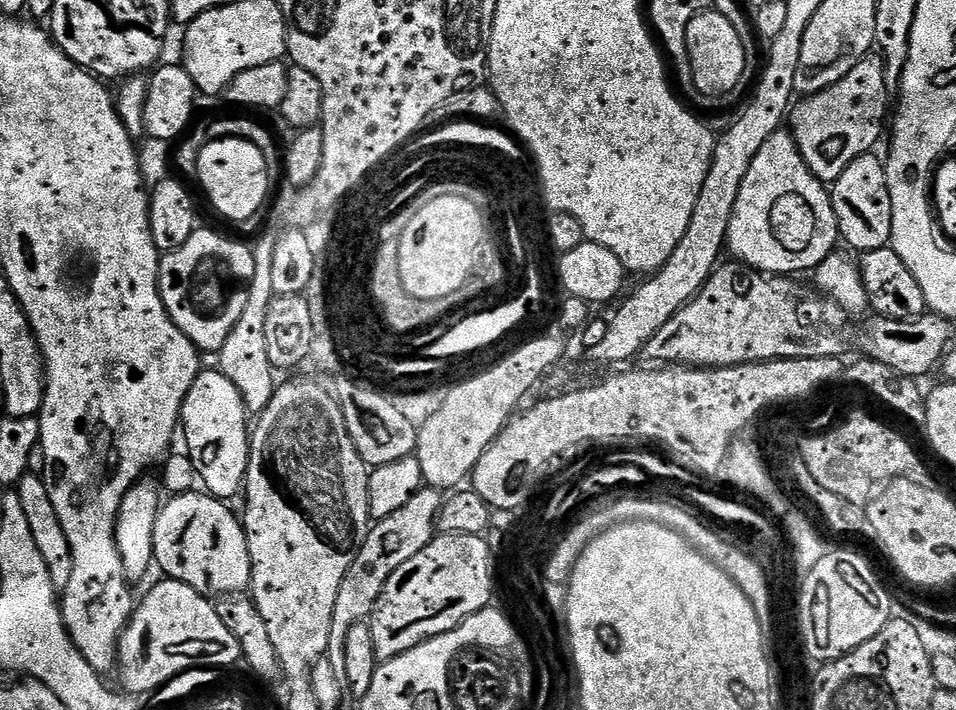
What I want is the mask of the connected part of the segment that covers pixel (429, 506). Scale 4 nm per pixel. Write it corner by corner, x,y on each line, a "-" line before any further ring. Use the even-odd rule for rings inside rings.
423,487
406,502
406,506
394,510
386,518
375,521
369,527
366,542
358,550
350,570
346,570
346,578
342,578
342,586
338,586
338,602
334,602
334,618
330,618
330,642
328,643
327,660
340,681
346,678
346,634
355,624
365,623
371,617
374,606
394,570
402,566
402,562
410,562
418,550
422,550
437,535
434,523
440,513
442,496
435,488

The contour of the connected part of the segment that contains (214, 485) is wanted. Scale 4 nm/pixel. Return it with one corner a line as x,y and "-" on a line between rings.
201,369
183,402
180,428
201,485
209,495
225,502
241,493
248,473
251,441
247,418
244,397
233,382
219,369

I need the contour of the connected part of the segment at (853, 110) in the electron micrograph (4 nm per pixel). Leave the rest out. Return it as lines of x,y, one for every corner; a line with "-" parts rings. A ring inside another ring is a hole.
869,54
846,74
846,78
807,97
803,101
805,104
797,103
790,112
790,131
810,171
820,180
831,182
840,177
854,158
869,155
880,135
886,132
886,121
890,116
888,96
890,89
884,77
884,61
879,55

